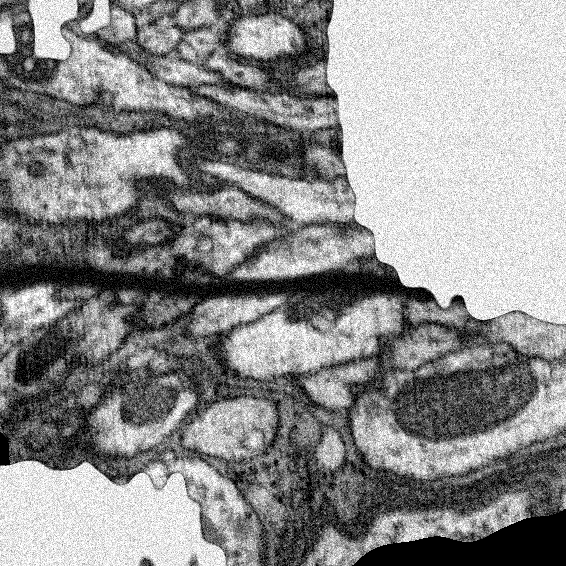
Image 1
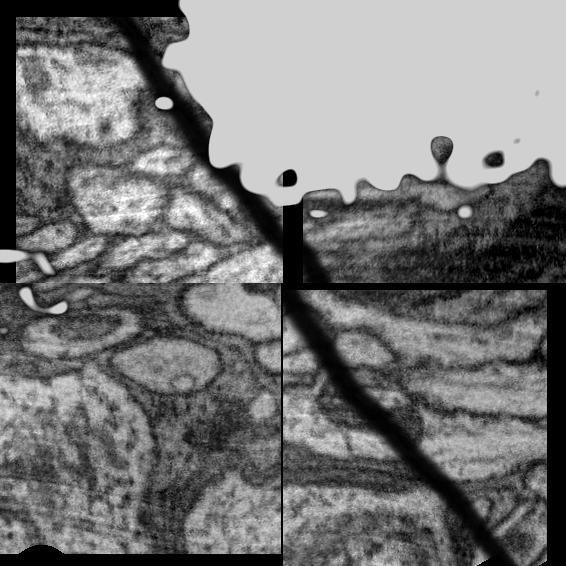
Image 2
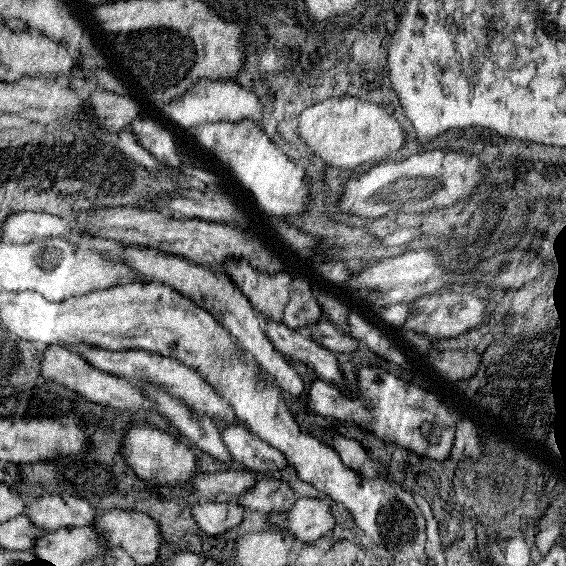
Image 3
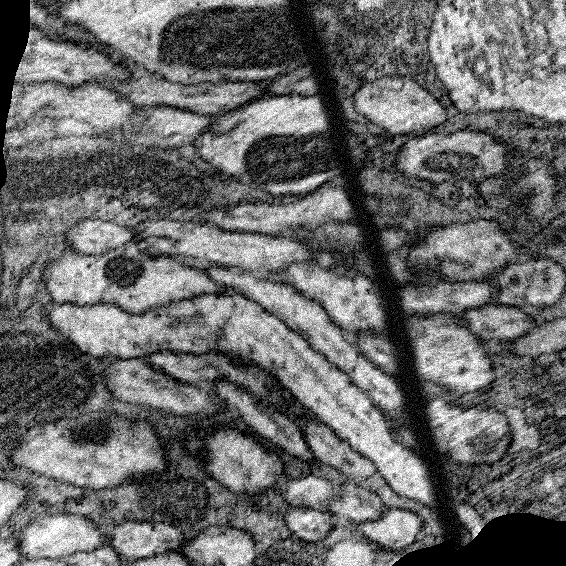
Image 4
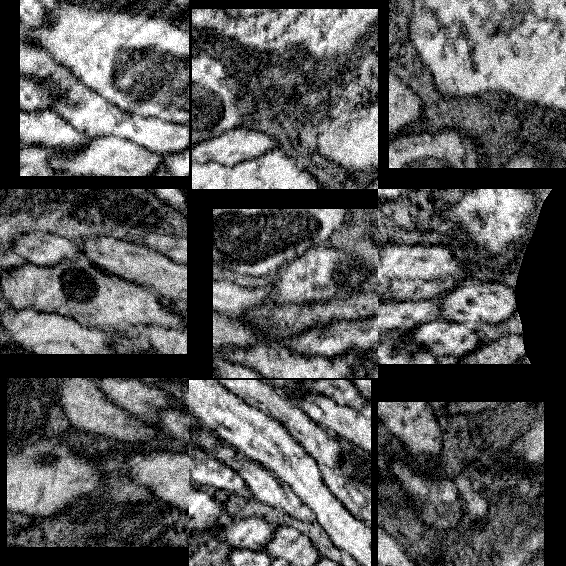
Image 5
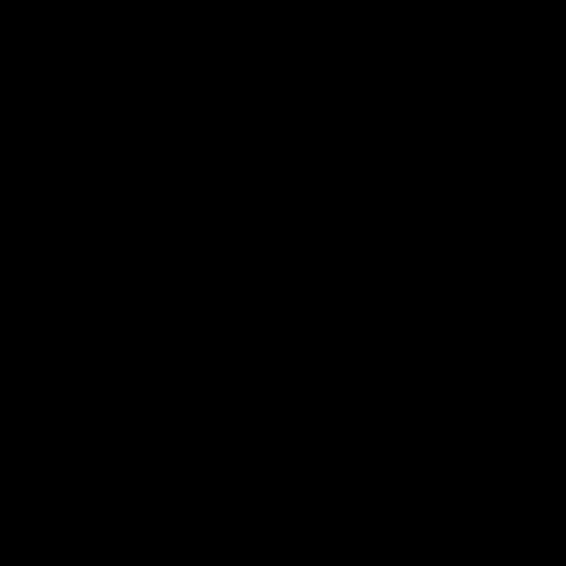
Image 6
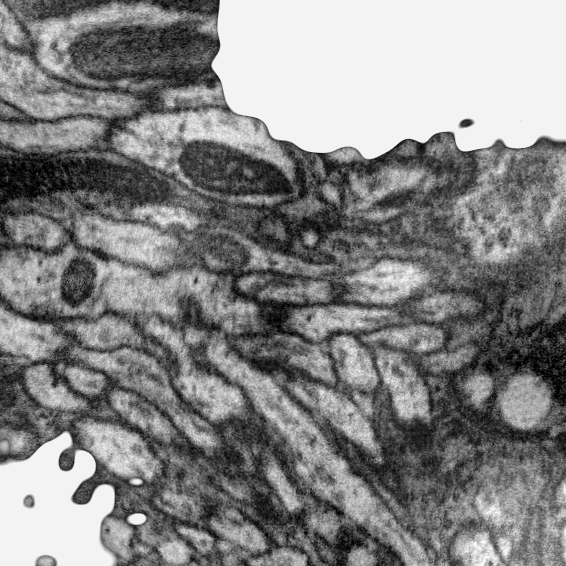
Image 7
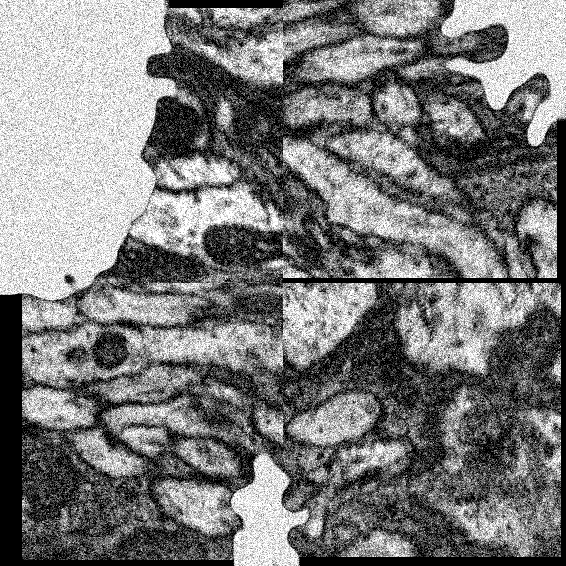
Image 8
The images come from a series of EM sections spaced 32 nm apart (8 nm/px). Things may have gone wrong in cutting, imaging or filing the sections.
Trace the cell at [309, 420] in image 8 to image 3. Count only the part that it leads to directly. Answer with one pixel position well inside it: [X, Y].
[367, 135]

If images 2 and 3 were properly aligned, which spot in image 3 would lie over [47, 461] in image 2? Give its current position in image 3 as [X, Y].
[483, 46]

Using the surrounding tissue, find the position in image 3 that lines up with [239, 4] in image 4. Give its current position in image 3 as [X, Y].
[124, 28]

